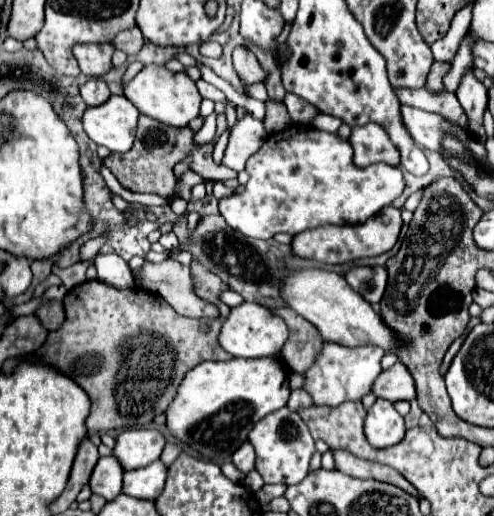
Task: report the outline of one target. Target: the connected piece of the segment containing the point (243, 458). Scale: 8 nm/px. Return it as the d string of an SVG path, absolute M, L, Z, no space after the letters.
M248 441L242 443L242 447L238 447L238 451L234 453L232 461L234 461L234 465L236 465L244 475L248 475L248 473L256 467L256 455L254 455L254 449L250 447Z

